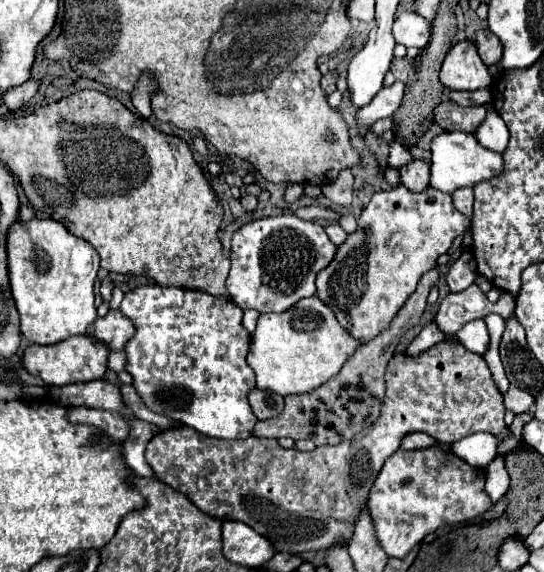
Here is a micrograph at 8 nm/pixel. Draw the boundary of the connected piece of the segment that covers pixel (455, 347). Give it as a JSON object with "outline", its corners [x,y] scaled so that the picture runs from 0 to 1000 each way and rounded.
{"outline":[[[813,598],[813,601],[801,601],[794,605],[790,612],[776,615],[772,622],[765,626],[750,626],[743,619],[732,619],[717,629],[713,636],[713,647],[710,647],[710,696],[706,696],[706,706],[702,706],[702,727],[695,731],[695,738],[688,738],[688,745],[665,752],[651,769],[643,773],[629,773],[621,780],[581,780],[574,790],[548,790],[544,783],[529,787],[529,783],[518,783],[511,776],[511,769],[500,769],[500,766],[452,766],[452,769],[434,769],[434,773],[408,773],[401,766],[379,766],[375,759],[364,759],[360,752],[349,752],[346,745],[331,745],[331,748],[313,748],[313,752],[301,752],[301,755],[290,755],[276,773],[272,773],[272,783],[268,783],[268,804],[272,811],[283,818],[287,825],[287,836],[305,843],[309,850],[316,850],[320,857],[331,857],[338,860],[371,895],[393,902],[393,906],[404,906],[404,909],[441,909],[456,920],[463,920],[474,934],[482,934],[485,941],[493,941],[500,948],[500,955],[511,962],[511,965],[537,965],[537,969],[555,969],[555,965],[585,965],[585,962],[599,962],[607,955],[618,955],[618,951],[632,951],[640,955],[643,951],[643,941],[647,941],[647,930],[651,930],[651,916],[654,916],[654,906],[665,892],[665,885],[676,878],[676,860],[688,846],[688,836],[695,832],[695,822],[702,818],[702,808],[710,808],[710,801],[717,794],[724,794],[724,787],[735,783],[735,769],[754,759],[754,755],[783,755],[790,759],[801,773],[809,776],[835,776],[842,773],[846,766],[860,762],[860,759],[871,759],[871,755],[901,755],[901,759],[912,759],[912,762],[923,762],[930,766],[934,762],[934,748],[926,745],[926,706],[923,706],[923,689],[919,682],[912,678],[908,664],[904,664],[904,654],[890,633],[890,626],[882,619],[871,619],[864,612],[857,612],[849,601],[835,601],[835,598]]]}

